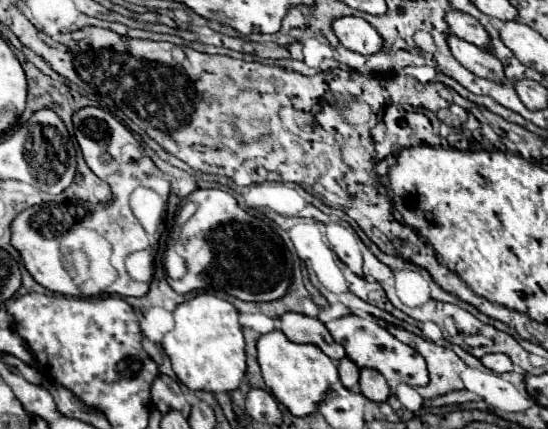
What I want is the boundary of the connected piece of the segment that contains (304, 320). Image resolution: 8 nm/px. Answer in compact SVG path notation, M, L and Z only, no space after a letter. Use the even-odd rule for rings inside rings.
M285 313L281 317L281 331L291 339L293 343L313 343L317 345L325 355L329 355L333 361L339 361L345 357L345 347L333 341L327 327L309 315L297 315L297 313Z

